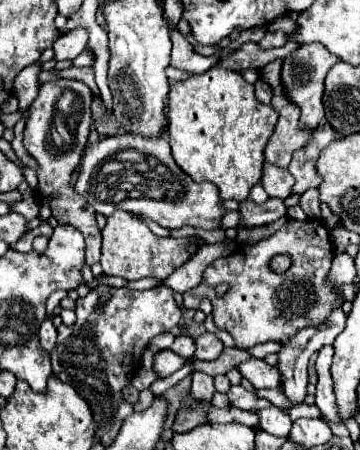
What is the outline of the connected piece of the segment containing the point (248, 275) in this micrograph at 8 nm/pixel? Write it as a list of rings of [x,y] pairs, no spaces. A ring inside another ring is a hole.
[[[288,220],[270,238],[242,246],[232,256],[212,262],[204,272],[204,282],[184,292],[184,306],[198,310],[202,298],[210,298],[214,324],[232,334],[238,348],[252,348],[270,340],[286,342],[296,330],[322,324],[334,306],[342,306],[344,300],[336,288],[326,284],[332,256],[330,232],[322,220]],[[276,254],[288,254],[292,258],[286,274],[276,274],[268,268],[270,258]],[[220,282],[228,282],[230,286],[222,298],[214,294],[214,286]]]

